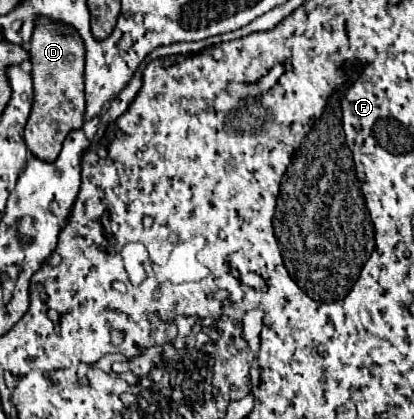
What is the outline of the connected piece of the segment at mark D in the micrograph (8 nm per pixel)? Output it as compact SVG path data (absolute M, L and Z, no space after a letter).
M39 18L33 26L33 36L29 42L29 62L33 66L31 76L35 86L35 98L29 122L25 126L25 144L35 158L43 162L53 162L59 156L61 144L67 138L67 134L83 126L85 116L83 40L75 28Z

